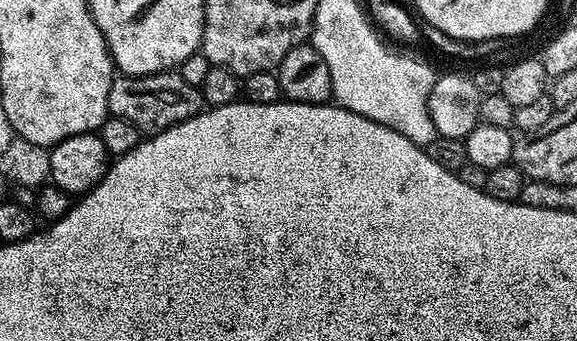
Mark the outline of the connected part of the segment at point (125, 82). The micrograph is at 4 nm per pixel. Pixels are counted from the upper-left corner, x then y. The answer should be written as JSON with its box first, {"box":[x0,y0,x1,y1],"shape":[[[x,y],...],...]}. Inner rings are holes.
{"box":[108,71,205,134],"shape":[[[175,71],[152,72],[148,76],[117,75],[110,86],[108,111],[133,124],[142,134],[165,132],[170,126],[196,116],[205,107],[200,89],[190,86]]]}

